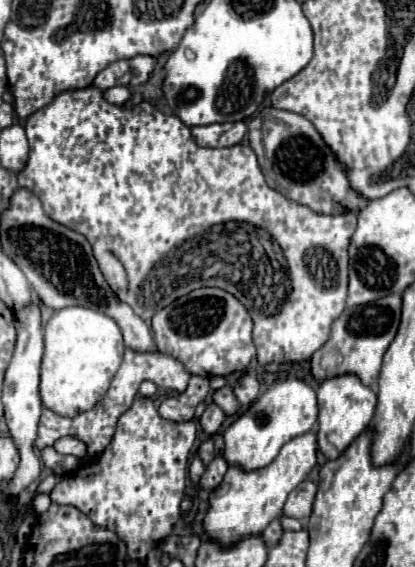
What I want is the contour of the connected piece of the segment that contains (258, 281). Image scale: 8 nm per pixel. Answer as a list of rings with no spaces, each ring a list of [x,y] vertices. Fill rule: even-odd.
[[[86,87],[80,91],[64,91],[60,93],[48,107],[36,111],[34,115],[30,115],[26,119],[26,135],[30,141],[30,163],[26,163],[26,167],[18,173],[18,185],[30,189],[40,201],[42,207],[46,211],[46,215],[50,219],[54,219],[60,225],[66,225],[78,233],[82,233],[88,241],[100,239],[108,251],[112,251],[114,255],[128,255],[128,259],[118,257],[118,261],[124,265],[126,275],[128,275],[128,293],[126,293],[126,303],[134,309],[136,315],[140,315],[144,321],[150,321],[152,315],[156,313],[156,301],[158,301],[158,309],[170,305],[174,299],[188,295],[194,289],[200,287],[220,287],[228,293],[232,293],[252,315],[254,321],[254,345],[258,351],[258,361],[260,365],[268,365],[268,363],[298,363],[298,361],[306,361],[312,357],[314,351],[318,351],[330,335],[330,327],[332,323],[338,319],[338,315],[344,311],[346,307],[346,291],[348,291],[348,243],[350,237],[356,229],[356,215],[354,213],[344,213],[344,215],[318,215],[312,209],[292,203],[286,197],[282,197],[280,193],[276,193],[274,189],[270,189],[264,181],[264,175],[258,167],[256,155],[250,147],[246,145],[234,145],[234,147],[226,147],[226,149],[208,149],[208,147],[198,147],[190,135],[190,129],[176,117],[176,115],[164,115],[160,113],[154,105],[142,101],[132,109],[126,107],[118,107],[108,103],[102,93],[96,87]],[[110,243],[118,243],[118,253],[114,251],[114,247],[110,247]],[[278,245],[282,249],[282,257],[284,257],[284,265],[286,271],[282,271],[282,265],[278,265]],[[318,247],[318,279],[314,273],[314,267],[310,267],[310,253],[314,253]],[[286,275],[290,277],[290,287],[284,285]]]

